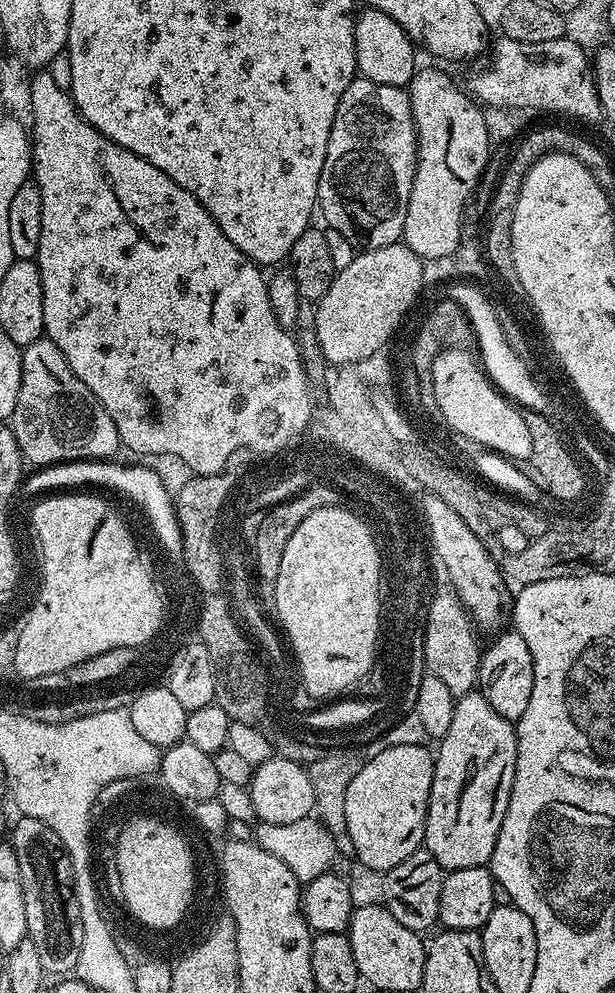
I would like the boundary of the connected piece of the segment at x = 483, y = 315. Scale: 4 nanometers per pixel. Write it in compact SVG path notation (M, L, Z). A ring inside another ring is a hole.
M466 280L458 281L453 281L445 287L447 290L444 292L444 296L445 299L458 303L464 309L474 330L477 349L480 348L478 354L481 365L489 379L500 392L503 392L507 398L519 407L534 410L534 412L544 410L546 402L540 396L540 392L534 390L528 374L524 374L526 366L518 362L518 358L510 352L510 348L507 346L503 321L499 313L496 314L493 306L489 303L489 298L478 287L470 284L472 282Z

